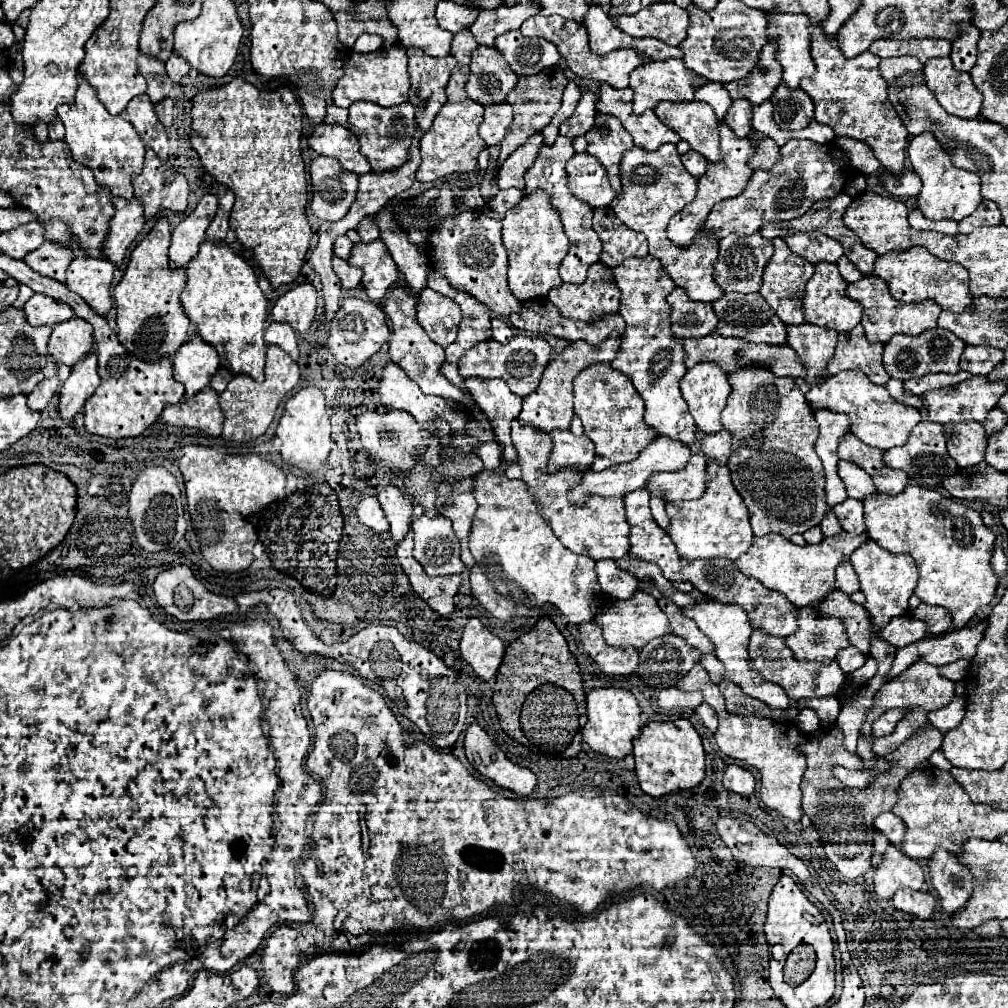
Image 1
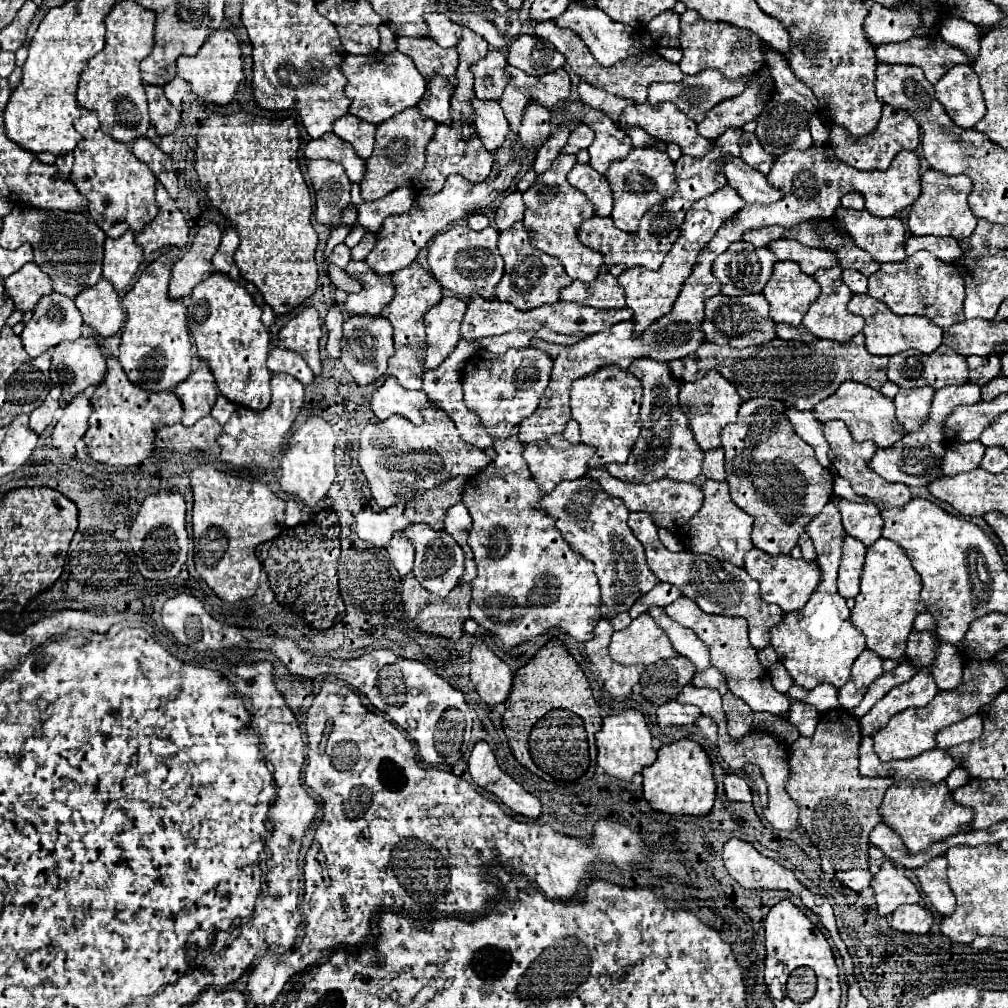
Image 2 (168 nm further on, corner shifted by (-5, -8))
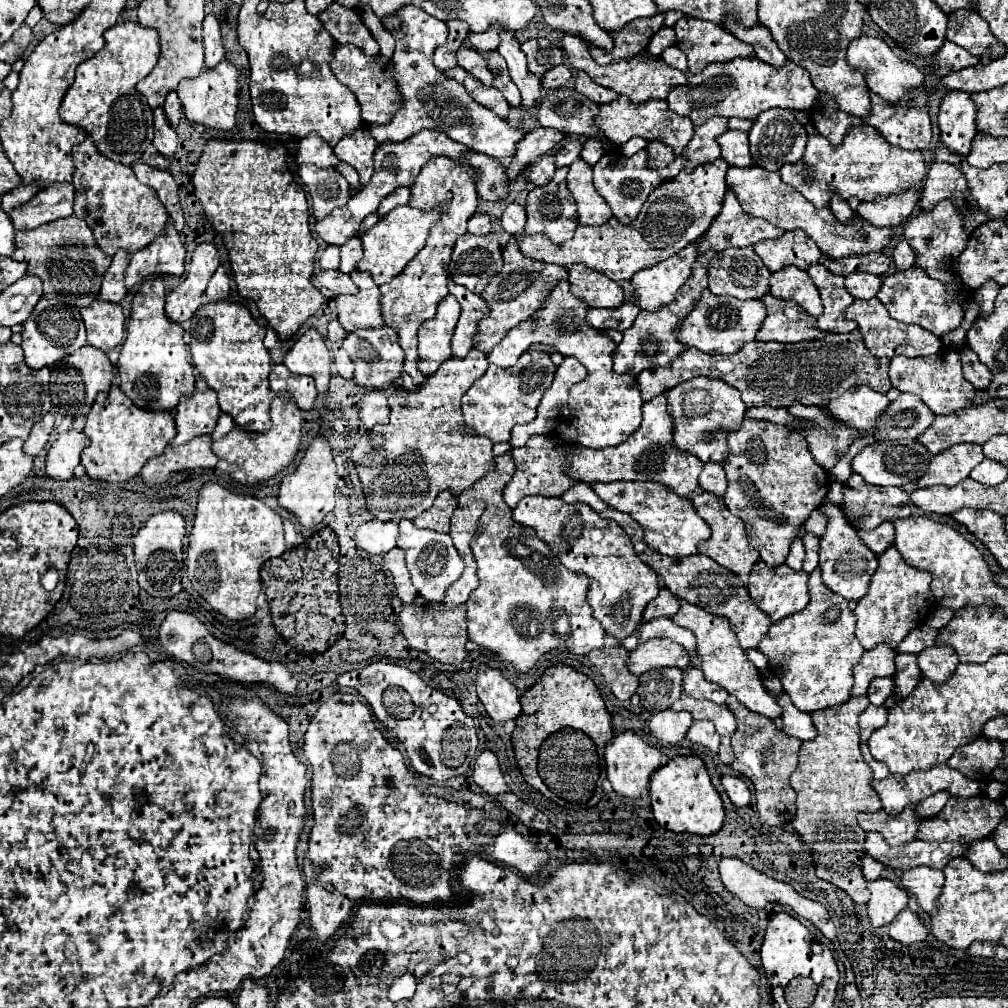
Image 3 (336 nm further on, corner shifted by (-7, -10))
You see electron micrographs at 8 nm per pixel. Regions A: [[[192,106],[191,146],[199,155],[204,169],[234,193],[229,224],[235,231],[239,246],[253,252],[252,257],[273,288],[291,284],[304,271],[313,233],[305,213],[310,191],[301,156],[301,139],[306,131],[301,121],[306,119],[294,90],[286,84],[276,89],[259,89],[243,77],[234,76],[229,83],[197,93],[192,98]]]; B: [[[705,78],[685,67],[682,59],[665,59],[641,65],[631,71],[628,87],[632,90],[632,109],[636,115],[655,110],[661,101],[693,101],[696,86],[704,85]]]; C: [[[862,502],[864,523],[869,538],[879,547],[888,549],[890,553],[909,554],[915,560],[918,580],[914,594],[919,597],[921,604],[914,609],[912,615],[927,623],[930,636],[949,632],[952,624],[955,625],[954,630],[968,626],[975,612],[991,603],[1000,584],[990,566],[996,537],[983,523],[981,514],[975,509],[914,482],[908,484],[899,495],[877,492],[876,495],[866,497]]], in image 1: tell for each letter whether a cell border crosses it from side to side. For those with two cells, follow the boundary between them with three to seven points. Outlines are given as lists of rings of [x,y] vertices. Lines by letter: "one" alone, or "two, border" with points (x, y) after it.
A: one
B: one
C: two, border (921, 602), (939, 604), (947, 611), (952, 623)

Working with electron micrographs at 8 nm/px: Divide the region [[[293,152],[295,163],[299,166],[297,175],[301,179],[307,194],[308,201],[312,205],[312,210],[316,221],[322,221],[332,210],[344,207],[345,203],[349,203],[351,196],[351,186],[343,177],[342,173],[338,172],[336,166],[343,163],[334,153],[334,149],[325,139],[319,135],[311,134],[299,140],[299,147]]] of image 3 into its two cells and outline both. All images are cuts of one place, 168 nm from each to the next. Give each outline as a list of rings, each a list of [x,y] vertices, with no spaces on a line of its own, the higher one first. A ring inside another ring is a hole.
[[[311,134],[299,140],[299,147],[293,152],[298,166],[311,164],[323,169],[336,168],[343,163],[334,153],[334,149],[319,135]]]
[[[306,164],[299,166],[297,173],[308,194],[316,221],[322,221],[332,210],[349,203],[351,186],[337,169]]]

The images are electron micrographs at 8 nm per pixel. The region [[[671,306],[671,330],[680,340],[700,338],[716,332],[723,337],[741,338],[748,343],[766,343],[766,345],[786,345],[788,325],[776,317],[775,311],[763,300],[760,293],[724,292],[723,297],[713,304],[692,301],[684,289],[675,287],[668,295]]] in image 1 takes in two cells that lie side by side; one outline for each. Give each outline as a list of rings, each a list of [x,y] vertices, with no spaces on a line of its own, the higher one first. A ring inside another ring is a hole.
[[[675,287],[668,295],[667,303],[671,306],[671,330],[680,340],[700,338],[716,332],[715,311],[712,304],[692,301],[684,289]]]
[[[724,292],[723,297],[712,304],[718,322],[716,333],[723,337],[741,338],[748,343],[766,343],[766,345],[786,345],[788,325],[776,317],[775,311],[763,300],[760,293]]]

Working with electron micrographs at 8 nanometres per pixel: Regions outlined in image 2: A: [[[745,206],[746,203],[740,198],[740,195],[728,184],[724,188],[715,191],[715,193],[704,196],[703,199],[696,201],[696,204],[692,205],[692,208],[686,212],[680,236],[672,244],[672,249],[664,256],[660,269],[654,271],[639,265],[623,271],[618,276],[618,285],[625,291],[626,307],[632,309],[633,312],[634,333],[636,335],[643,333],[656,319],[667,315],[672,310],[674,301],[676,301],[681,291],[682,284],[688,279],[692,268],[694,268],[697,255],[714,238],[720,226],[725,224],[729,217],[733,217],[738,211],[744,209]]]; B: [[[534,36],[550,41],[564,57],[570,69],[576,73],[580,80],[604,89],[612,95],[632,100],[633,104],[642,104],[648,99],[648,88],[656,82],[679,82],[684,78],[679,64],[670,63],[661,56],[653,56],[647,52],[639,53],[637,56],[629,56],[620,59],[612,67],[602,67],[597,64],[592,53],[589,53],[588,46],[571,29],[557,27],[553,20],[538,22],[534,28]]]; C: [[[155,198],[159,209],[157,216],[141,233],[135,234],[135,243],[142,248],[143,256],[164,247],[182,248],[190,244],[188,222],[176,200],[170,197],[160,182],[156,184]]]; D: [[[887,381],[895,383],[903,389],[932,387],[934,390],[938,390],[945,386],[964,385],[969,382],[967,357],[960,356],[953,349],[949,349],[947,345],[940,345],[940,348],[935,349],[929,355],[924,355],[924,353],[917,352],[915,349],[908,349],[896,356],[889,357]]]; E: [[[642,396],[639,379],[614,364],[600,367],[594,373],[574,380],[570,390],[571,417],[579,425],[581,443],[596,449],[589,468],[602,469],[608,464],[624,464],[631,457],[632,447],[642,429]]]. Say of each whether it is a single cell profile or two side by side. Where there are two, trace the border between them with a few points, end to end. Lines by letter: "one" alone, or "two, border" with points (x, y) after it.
A: one
B: one
C: one
D: one
E: one

